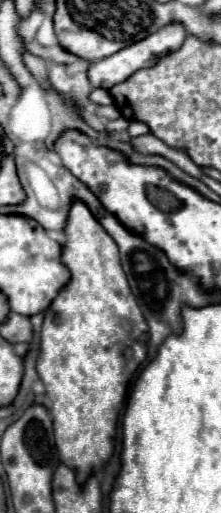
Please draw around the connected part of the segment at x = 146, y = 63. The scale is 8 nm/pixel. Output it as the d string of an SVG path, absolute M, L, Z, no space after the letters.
M171 22L169 26L163 26L161 30L149 34L149 36L143 38L141 42L135 42L133 46L127 46L125 50L119 50L117 54L113 54L113 56L109 56L109 58L103 58L103 60L99 60L99 62L91 62L91 64L89 64L89 70L87 70L87 76L89 76L89 80L91 80L91 86L93 86L93 88L107 88L107 90L109 90L111 86L115 86L115 84L123 82L123 80L127 80L127 78L129 78L131 74L135 74L137 70L155 66L155 64L157 64L157 62L155 62L157 58L161 58L161 56L165 56L165 54L169 54L169 52L175 52L175 50L183 44L185 38L187 38L185 26L181 26L181 22Z

